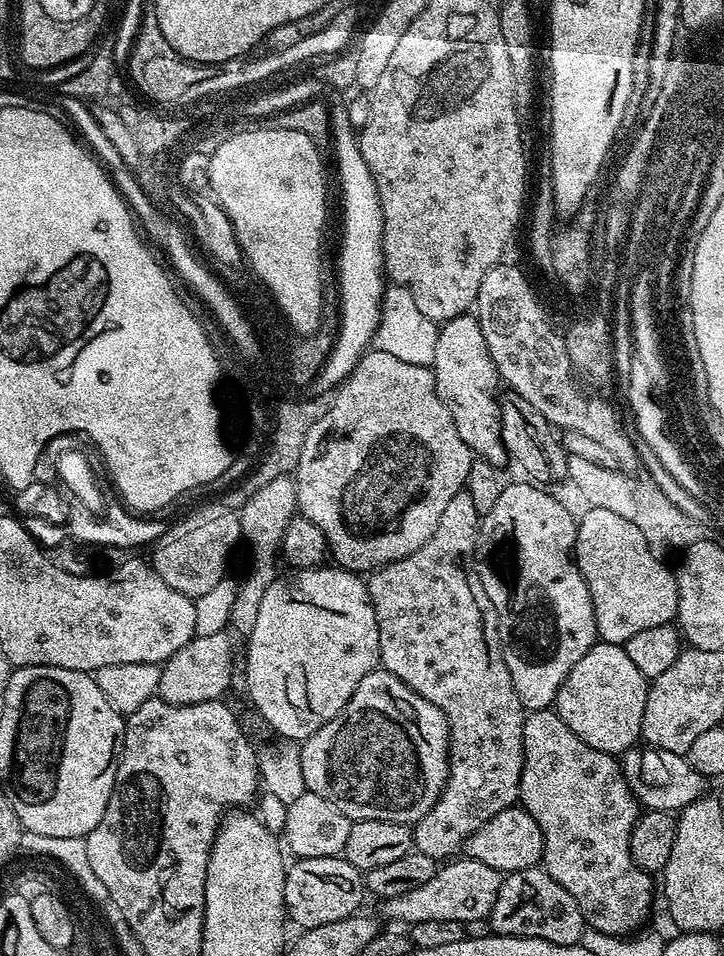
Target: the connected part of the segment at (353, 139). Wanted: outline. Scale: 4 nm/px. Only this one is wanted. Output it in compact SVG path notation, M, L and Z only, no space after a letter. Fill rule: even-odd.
M332 104L334 157L340 167L340 192L344 195L344 241L340 244L340 276L338 275L338 323L335 344L322 369L307 384L309 397L320 398L344 383L356 369L357 362L376 340L380 325L380 303L384 300L384 219L382 206L374 186L374 177L360 153L360 145L348 117L348 105ZM332 388L332 389L331 389ZM329 391L329 392L328 392Z

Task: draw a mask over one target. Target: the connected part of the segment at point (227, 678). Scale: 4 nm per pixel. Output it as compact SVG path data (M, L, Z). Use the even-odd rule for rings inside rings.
M227 631L192 637L180 652L164 661L160 670L159 699L171 704L197 704L221 699L232 680L232 640Z

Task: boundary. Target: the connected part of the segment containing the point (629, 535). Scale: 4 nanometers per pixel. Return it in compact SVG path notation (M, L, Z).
M589 507L588 513L579 517L576 526L576 551L574 559L580 567L582 578L590 590L590 598L594 606L596 619L596 635L605 644L623 646L627 640L634 638L642 630L650 630L650 626L671 624L676 620L678 610L678 586L676 572L668 569L663 559L650 552L650 546L643 538L642 531L632 520L613 514L611 510Z

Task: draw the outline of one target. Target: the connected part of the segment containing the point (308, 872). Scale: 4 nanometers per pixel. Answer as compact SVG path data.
M343 855L326 858L296 858L287 865L284 874L284 911L287 919L297 924L297 929L307 930L338 922L361 911L360 903L366 897L361 872Z

